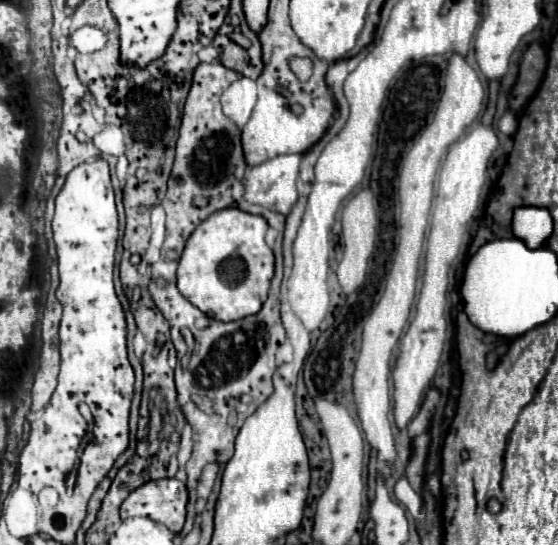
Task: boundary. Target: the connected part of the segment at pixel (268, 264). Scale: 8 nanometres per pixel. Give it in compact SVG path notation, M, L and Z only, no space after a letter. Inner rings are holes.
M222 209L218 213L212 213L206 221L202 221L196 231L190 235L186 247L184 247L184 253L180 257L180 265L178 265L178 291L194 305L198 307L202 313L206 313L208 317L216 319L216 321L238 321L242 317L250 317L254 313L258 313L258 309L262 307L262 303L266 301L266 295L268 295L268 287L270 287L270 279L274 275L274 255L272 255L272 249L266 245L264 241L264 235L266 235L266 229L268 229L268 223L264 217L260 215L250 215L250 213L244 213L240 209Z

